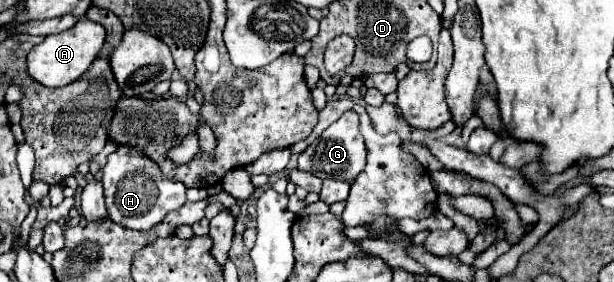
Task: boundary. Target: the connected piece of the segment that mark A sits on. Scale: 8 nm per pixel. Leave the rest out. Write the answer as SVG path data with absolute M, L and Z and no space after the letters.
M83 18L69 32L45 36L45 40L37 44L27 56L27 74L43 86L51 86L51 88L65 86L77 80L91 66L91 62L95 60L97 52L103 46L103 40L105 40L105 28L97 22L89 22Z

